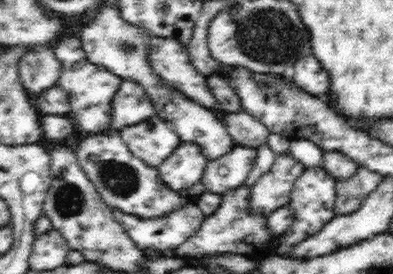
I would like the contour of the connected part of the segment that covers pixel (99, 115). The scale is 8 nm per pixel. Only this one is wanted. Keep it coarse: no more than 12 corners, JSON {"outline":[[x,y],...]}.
{"outline":[[76,35],[58,37],[57,86],[75,129],[109,133],[121,79],[92,63]]}

